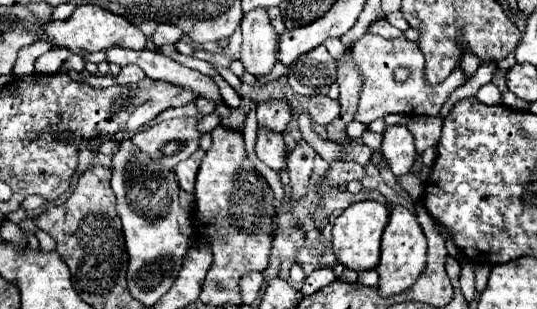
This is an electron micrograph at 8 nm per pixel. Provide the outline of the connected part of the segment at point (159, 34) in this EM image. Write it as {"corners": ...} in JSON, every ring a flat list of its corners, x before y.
{"corners":[[160,24,154,34,152,34,152,42,156,46,164,46,164,44,174,44,176,40,182,38,182,30,178,30,176,26,168,26,168,24]]}

